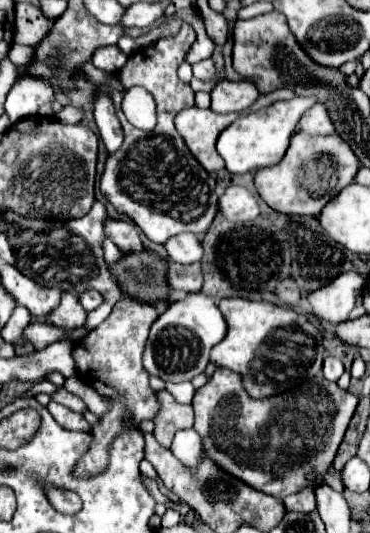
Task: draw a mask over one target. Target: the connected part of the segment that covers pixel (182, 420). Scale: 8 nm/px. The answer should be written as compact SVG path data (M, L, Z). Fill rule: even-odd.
M165 389L157 393L159 401L161 401L161 413L155 417L155 439L159 441L161 447L169 449L173 435L179 429L187 429L193 427L193 407L191 405L181 405L173 399L173 395L169 395Z

